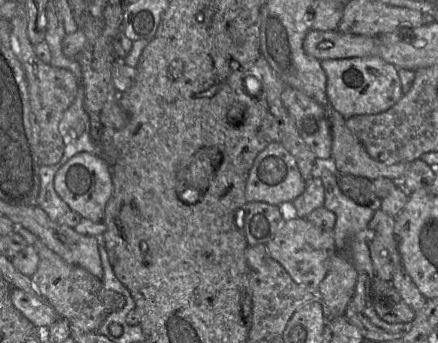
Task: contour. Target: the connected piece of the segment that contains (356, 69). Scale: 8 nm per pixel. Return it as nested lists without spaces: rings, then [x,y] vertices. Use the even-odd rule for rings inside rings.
[[[378,56],[322,60],[320,65],[327,78],[328,101],[345,119],[356,115],[385,112],[395,105],[404,94],[398,68]]]

